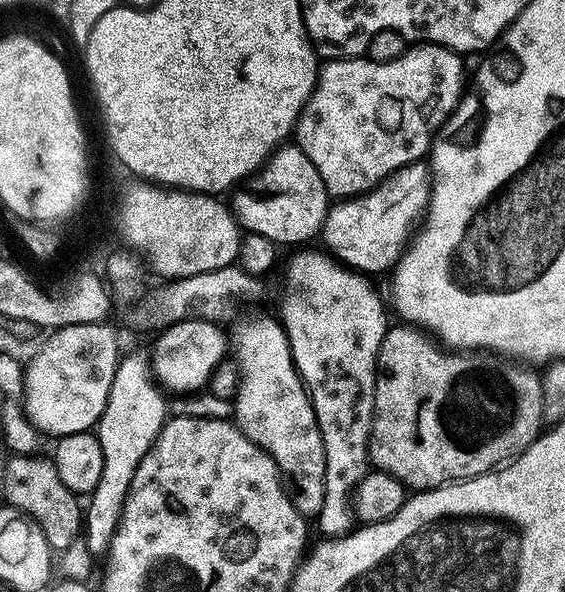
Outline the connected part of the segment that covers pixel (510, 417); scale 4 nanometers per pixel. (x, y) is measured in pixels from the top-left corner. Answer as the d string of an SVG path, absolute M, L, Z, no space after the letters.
M414 325L392 326L388 330L385 341L381 345L379 354L379 380L375 394L375 420L371 426L371 466L374 470L383 471L390 475L396 483L402 483L404 488L415 493L436 491L439 487L446 487L453 483L463 483L467 479L476 479L490 471L498 471L512 459L528 451L545 431L543 417L543 381L534 375L530 366L510 358L493 355L489 351L460 351L452 353L448 348L440 345L426 331Z

